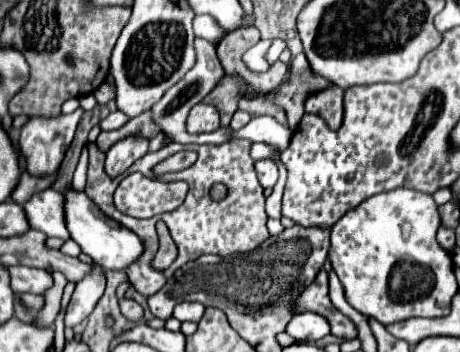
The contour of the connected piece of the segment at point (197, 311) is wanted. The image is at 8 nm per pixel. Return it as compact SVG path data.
M181 302L177 308L175 308L175 318L181 320L181 322L199 322L201 316L205 312L205 306L199 304L199 302Z

